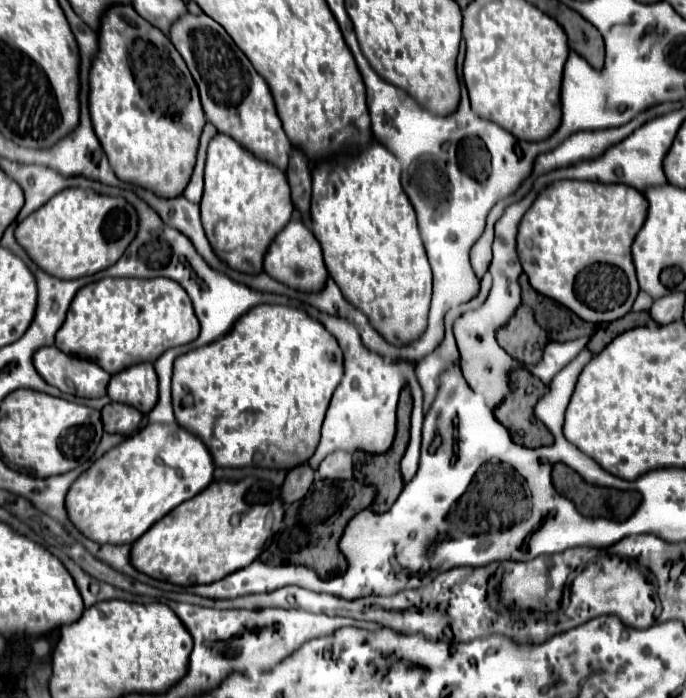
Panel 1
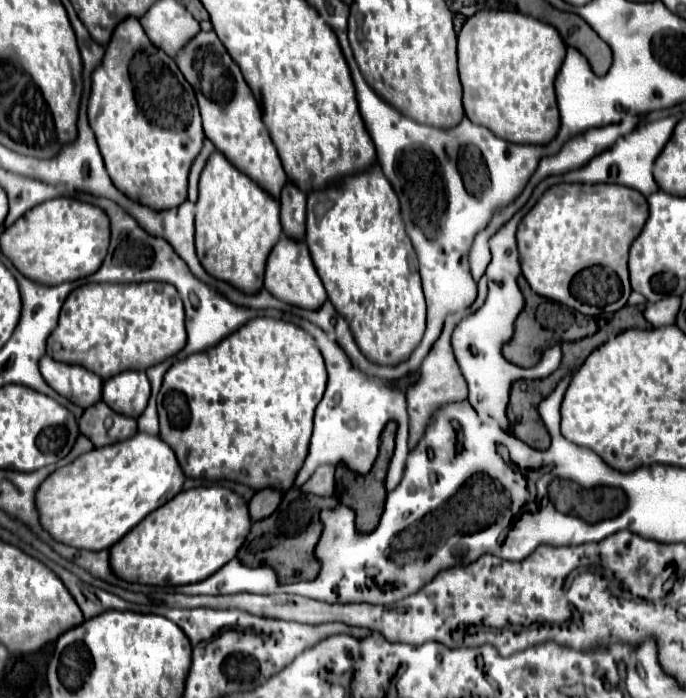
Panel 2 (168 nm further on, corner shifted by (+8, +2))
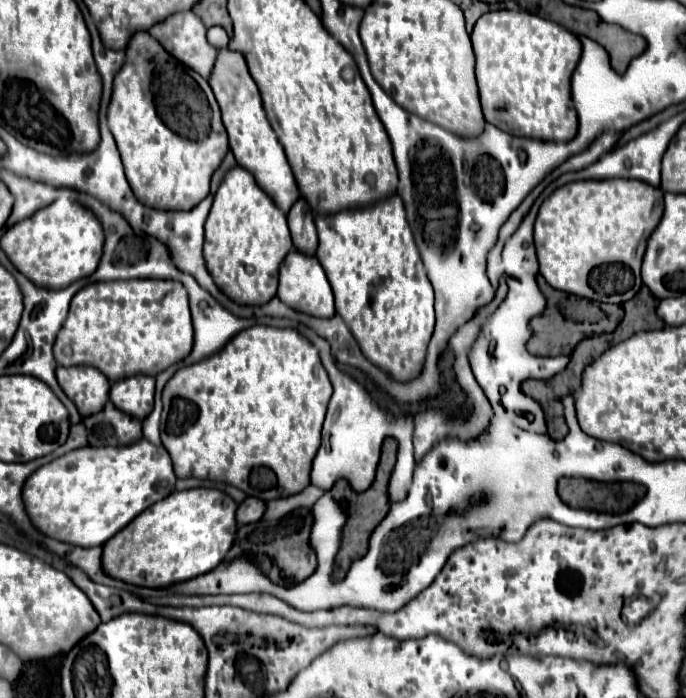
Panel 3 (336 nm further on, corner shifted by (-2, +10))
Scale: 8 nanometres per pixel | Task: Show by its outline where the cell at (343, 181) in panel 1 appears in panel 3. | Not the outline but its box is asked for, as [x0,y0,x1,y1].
[316,193,434,381]

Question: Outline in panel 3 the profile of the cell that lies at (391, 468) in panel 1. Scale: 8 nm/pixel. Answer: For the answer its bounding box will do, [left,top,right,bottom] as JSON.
[332,437,398,579]

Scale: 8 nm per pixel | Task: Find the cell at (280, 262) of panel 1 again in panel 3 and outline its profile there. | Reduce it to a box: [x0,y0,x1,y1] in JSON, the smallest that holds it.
[278,249,334,317]

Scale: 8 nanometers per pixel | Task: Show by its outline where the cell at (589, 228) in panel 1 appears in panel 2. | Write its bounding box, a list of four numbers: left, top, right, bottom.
[518,183,648,317]

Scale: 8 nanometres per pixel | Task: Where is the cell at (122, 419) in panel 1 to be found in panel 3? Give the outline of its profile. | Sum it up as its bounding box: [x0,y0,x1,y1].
[84,401,142,447]

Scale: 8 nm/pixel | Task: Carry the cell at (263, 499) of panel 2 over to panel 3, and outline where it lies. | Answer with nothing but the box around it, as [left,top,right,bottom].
[236,497,266,525]

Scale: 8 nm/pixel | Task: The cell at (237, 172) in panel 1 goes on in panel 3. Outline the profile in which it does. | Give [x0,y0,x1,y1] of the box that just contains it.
[204,165,292,305]

